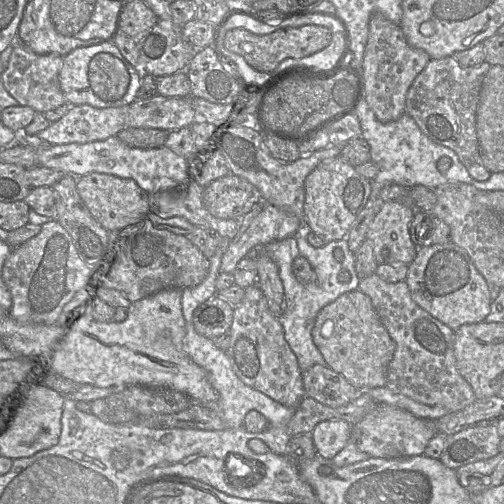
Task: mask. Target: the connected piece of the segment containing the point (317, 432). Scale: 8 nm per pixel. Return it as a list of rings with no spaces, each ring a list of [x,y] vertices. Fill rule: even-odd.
[[[330,419],[319,422],[311,432],[317,453],[332,459],[351,440],[351,426],[343,419]]]

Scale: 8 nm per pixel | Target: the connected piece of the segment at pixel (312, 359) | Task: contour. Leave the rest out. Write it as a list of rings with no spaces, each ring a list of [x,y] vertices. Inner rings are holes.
[[[301,232],[295,237],[290,237],[284,240],[271,242],[263,248],[260,248],[253,254],[255,255],[255,260],[256,255],[262,253],[267,254],[278,266],[279,276],[282,281],[284,290],[283,309],[282,313],[279,315],[279,320],[283,326],[284,337],[292,351],[295,353],[302,373],[303,371],[309,369],[315,364],[326,364],[323,355],[313,342],[312,329],[319,311],[324,306],[335,301],[342,294],[358,289],[358,285],[361,278],[358,276],[355,269],[355,253],[353,253],[349,249],[346,239],[330,241],[322,248],[315,248],[309,244],[304,235],[304,232]],[[299,255],[305,257],[314,269],[316,273],[316,280],[314,282],[301,284],[294,277],[292,272],[292,263],[294,259]]]

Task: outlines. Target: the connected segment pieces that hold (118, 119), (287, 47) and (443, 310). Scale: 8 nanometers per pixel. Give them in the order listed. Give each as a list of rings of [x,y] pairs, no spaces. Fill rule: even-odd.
[[[71,106],[63,117],[36,136],[52,145],[105,140],[125,128],[127,107]]]
[[[306,25],[301,27],[284,27],[269,34],[258,35],[243,28],[227,31],[224,46],[247,62],[257,71],[274,71],[286,59],[304,58],[326,48],[332,39],[331,31],[323,26]]]
[[[454,242],[418,248],[415,259],[408,265],[405,279],[413,301],[453,331],[464,324],[485,321],[491,311],[490,286],[477,270],[468,253]]]

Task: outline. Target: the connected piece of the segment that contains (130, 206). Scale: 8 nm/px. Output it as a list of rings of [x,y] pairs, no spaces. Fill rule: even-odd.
[[[92,172],[78,177],[76,188],[92,216],[106,231],[140,225],[152,213],[149,192],[130,178]]]

